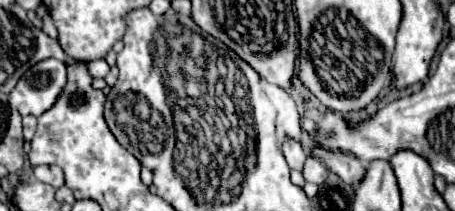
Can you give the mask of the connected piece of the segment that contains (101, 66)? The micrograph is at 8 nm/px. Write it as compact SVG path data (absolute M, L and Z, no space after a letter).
M90 60L90 62L86 62L86 68L88 68L92 78L104 78L108 74L108 70L110 70L106 60Z

